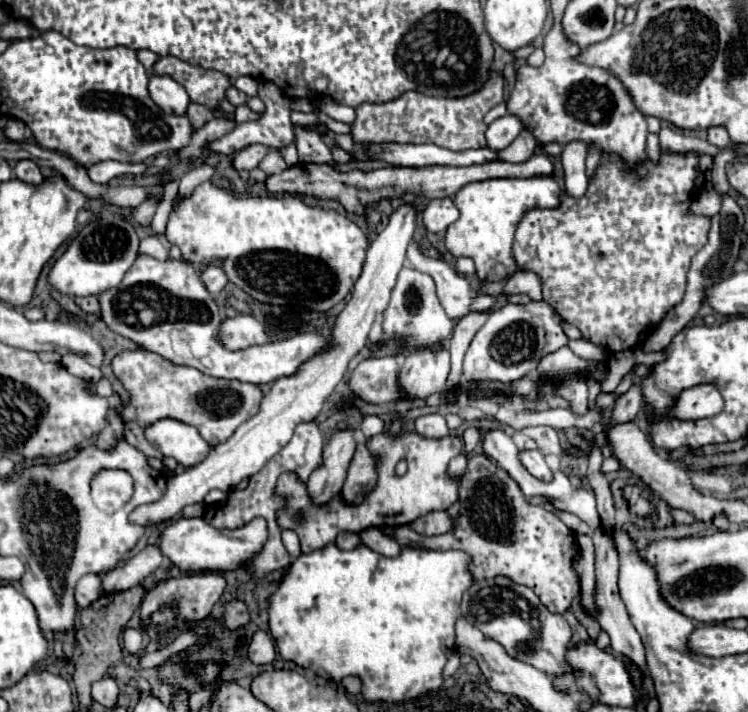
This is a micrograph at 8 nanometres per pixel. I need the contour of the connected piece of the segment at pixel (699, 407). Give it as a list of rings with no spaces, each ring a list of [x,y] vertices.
[[[701,384],[681,394],[675,408],[671,410],[671,416],[679,416],[679,420],[699,420],[715,416],[721,410],[723,410],[723,398],[715,390],[715,386]]]

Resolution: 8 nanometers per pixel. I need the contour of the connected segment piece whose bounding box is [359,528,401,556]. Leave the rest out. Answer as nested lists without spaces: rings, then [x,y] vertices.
[[[367,528],[363,530],[361,534],[361,540],[365,546],[369,546],[371,550],[379,552],[379,554],[385,554],[385,556],[399,556],[401,552],[401,546],[395,544],[395,540],[391,540],[389,536],[385,536],[381,530],[377,528]]]

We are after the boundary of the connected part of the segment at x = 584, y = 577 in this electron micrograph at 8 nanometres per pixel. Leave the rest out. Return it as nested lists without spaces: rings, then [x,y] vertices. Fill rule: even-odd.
[[[577,536],[579,558],[575,562],[575,570],[581,578],[581,598],[583,606],[591,612],[591,592],[595,590],[595,550],[593,540],[589,536]]]

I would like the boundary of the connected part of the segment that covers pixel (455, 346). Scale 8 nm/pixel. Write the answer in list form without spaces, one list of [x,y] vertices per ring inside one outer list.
[[[499,294],[497,302],[491,310],[487,312],[469,312],[467,316],[463,316],[459,320],[459,324],[455,326],[453,338],[449,340],[449,350],[451,350],[451,376],[447,378],[445,390],[455,390],[461,382],[461,374],[463,374],[463,356],[475,336],[475,332],[485,324],[485,320],[489,318],[489,314],[493,310],[499,310],[507,304],[507,294]]]

